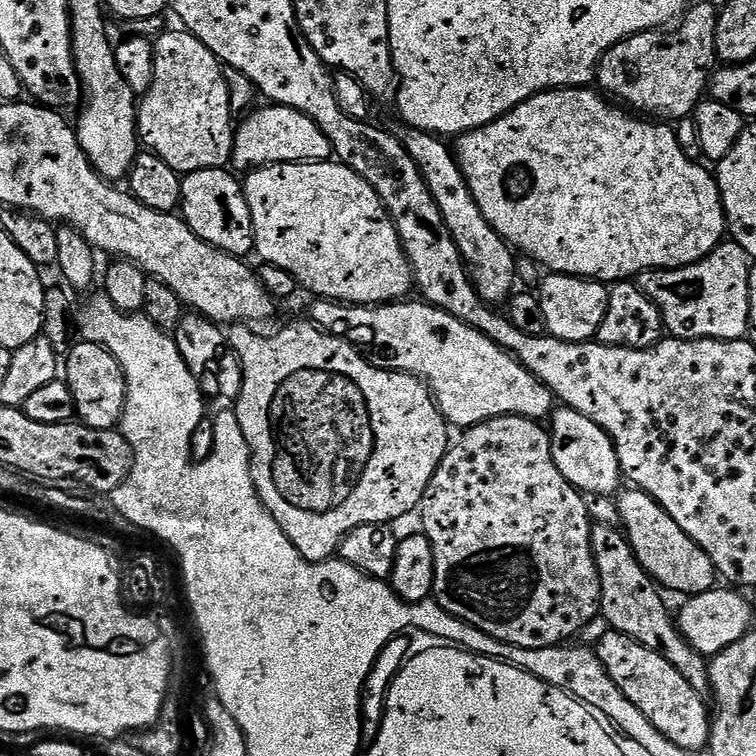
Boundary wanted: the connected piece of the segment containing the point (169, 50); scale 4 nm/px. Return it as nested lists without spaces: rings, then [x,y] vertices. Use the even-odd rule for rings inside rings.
[[[165,30],[154,40],[154,82],[138,104],[138,136],[143,147],[181,174],[225,167],[232,159],[234,113],[220,60],[186,30]]]

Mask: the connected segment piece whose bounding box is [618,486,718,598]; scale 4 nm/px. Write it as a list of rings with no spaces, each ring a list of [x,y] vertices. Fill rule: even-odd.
[[[635,486],[627,490],[621,491],[618,496],[621,520],[619,523],[638,562],[657,585],[664,590],[669,588],[672,592],[681,592],[681,597],[684,598],[697,596],[717,587],[716,567],[712,565],[708,555],[684,533],[682,526],[678,526],[678,522],[674,522],[674,518],[670,518],[650,494],[641,492]]]

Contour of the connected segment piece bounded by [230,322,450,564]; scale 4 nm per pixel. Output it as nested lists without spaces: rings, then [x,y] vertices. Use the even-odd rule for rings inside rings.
[[[311,322],[288,324],[273,336],[259,336],[248,328],[251,327],[236,326],[230,332],[230,343],[244,375],[242,390],[234,405],[238,430],[242,430],[242,438],[246,438],[248,469],[258,498],[274,522],[282,526],[298,554],[312,564],[333,559],[350,530],[367,524],[392,524],[407,512],[415,513],[420,507],[420,499],[426,494],[426,486],[430,486],[430,478],[434,478],[450,447],[450,425],[437,408],[425,381],[404,372],[374,367],[362,355],[361,349],[328,332],[321,332]],[[306,370],[326,370],[352,380],[366,402],[372,423],[372,456],[364,473],[350,498],[329,512],[307,512],[290,506],[290,502],[278,494],[274,482],[276,442],[272,435],[272,403],[282,382]]]

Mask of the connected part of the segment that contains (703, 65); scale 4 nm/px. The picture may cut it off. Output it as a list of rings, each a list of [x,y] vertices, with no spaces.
[[[693,3],[679,21],[680,29],[677,32],[668,32],[672,30],[640,32],[637,36],[631,36],[629,40],[618,42],[596,65],[595,83],[601,84],[599,87],[609,97],[617,96],[617,98],[612,98],[617,101],[625,100],[625,102],[620,102],[645,117],[659,118],[664,122],[679,122],[691,117],[696,111],[696,105],[705,99],[710,88],[712,73],[718,64],[716,58],[717,15],[717,5]]]

